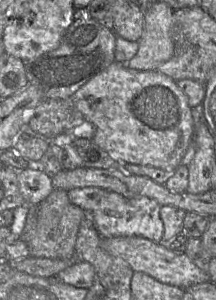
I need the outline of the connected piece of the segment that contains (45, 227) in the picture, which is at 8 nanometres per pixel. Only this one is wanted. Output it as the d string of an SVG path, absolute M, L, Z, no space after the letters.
M54 189L43 201L29 206L21 238L32 257L73 260L80 224L88 216L87 212L70 202L67 191Z

